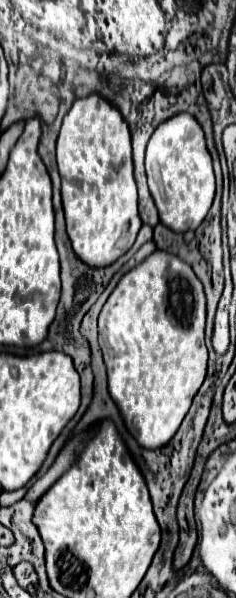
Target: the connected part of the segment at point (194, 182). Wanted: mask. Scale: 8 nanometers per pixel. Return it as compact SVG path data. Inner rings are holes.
M187 112L167 118L167 122L163 122L155 130L151 142L147 144L145 168L161 224L171 228L173 232L197 230L197 226L205 220L215 196L213 162L205 144L203 128L197 118Z

